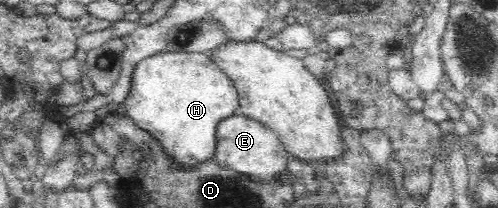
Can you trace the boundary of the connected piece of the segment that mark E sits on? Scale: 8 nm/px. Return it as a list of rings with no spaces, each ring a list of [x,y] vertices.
[[[238,113],[222,120],[216,128],[216,136],[213,159],[222,168],[246,175],[258,184],[274,184],[278,176],[287,170],[289,155],[279,143],[275,132],[243,114]]]

